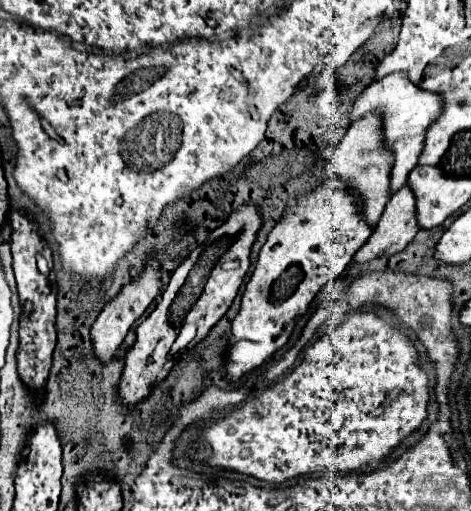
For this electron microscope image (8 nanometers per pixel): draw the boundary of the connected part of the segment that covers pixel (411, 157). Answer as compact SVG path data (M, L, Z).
M390 73L378 81L374 81L372 85L368 85L356 97L356 101L352 103L352 109L350 109L350 121L356 121L358 117L362 117L370 111L378 111L382 115L386 143L392 147L394 157L396 157L392 175L390 175L392 193L394 193L406 183L410 169L414 169L418 165L418 157L422 155L422 145L426 139L426 129L436 121L436 117L442 115L442 97L438 97L436 93L418 89L410 81L410 77L406 77L406 73Z

